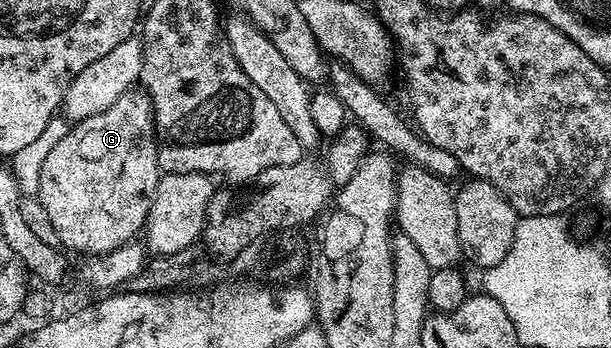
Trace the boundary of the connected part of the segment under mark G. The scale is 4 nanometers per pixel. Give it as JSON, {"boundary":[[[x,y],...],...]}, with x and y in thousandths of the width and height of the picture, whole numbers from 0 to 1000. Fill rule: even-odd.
{"boundary":[[[214,256],[200,267],[180,313],[126,351],[108,394],[75,440],[57,569],[75,606],[100,713],[162,739],[203,698],[218,695],[227,664],[231,672],[264,500],[247,282],[234,259]]]}

